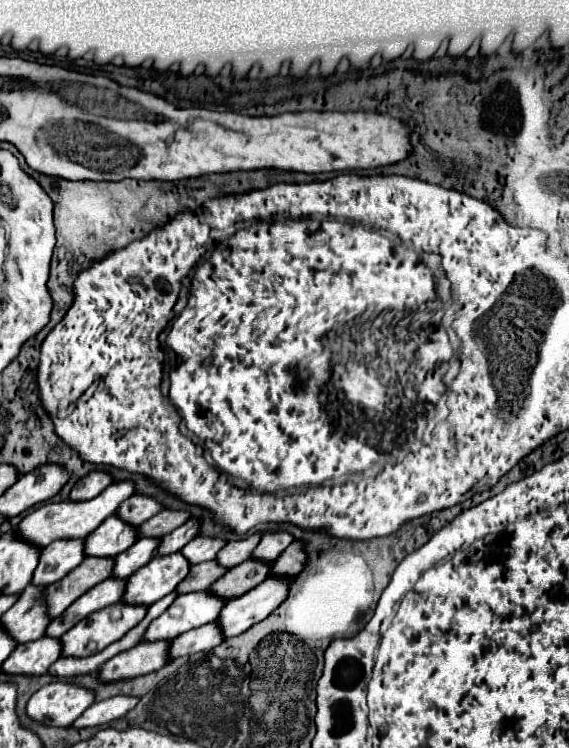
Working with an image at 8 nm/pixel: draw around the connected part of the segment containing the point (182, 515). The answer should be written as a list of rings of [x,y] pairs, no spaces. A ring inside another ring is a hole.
[[[163,509],[155,517],[151,517],[147,523],[141,525],[141,535],[151,535],[151,537],[163,537],[183,525],[189,519],[189,511],[185,509]]]

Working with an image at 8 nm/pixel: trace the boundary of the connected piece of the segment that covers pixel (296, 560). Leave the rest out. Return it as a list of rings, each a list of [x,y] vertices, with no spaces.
[[[293,541],[275,561],[271,575],[299,575],[299,569],[307,565],[307,553],[303,553],[305,541]]]

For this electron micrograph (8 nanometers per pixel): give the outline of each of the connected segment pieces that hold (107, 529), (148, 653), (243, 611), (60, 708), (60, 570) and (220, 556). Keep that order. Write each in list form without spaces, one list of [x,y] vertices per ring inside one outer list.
[[[111,515],[95,529],[95,533],[85,537],[85,555],[115,557],[129,549],[133,541],[139,541],[139,527],[127,525],[127,521],[119,521]]]
[[[143,641],[127,651],[117,653],[101,669],[103,681],[119,681],[159,671],[171,663],[171,641]]]
[[[267,577],[261,585],[243,593],[243,597],[227,601],[217,619],[223,635],[235,637],[269,617],[269,613],[287,599],[291,581],[295,581],[295,577],[287,577],[287,581],[275,581],[275,577]]]
[[[55,679],[41,687],[27,703],[27,715],[35,721],[43,721],[47,725],[71,725],[89,705],[95,703],[95,691],[67,679]]]
[[[83,539],[71,541],[53,541],[41,551],[39,565],[33,573],[35,585],[51,585],[63,579],[71,569],[83,561]]]
[[[253,533],[251,537],[239,539],[239,541],[229,541],[219,553],[217,553],[217,561],[219,565],[231,569],[243,561],[247,561],[251,557],[251,549],[255,549],[255,545],[261,541],[261,533]]]

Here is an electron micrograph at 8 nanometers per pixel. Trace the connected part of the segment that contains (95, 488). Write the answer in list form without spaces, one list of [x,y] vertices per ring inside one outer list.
[[[101,469],[91,471],[91,473],[87,473],[85,477],[81,477],[81,479],[75,483],[75,487],[71,489],[69,499],[71,499],[71,501],[87,501],[87,499],[99,495],[99,493],[101,493],[105,487],[109,487],[111,483],[113,483],[111,473],[101,471]]]

